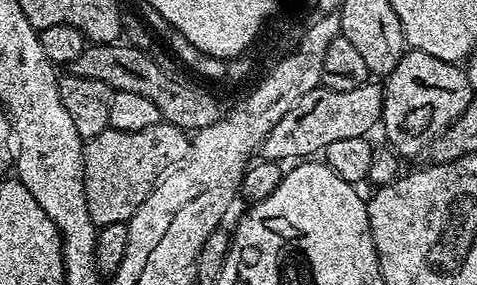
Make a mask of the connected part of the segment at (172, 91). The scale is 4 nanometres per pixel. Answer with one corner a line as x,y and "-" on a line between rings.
91,43
81,51
76,61
69,66
70,76
81,79
97,79
112,91
133,91
133,95
145,95
145,99
157,106
160,118
166,124
176,125
184,131
196,131
213,123
221,115
219,101
178,81
168,70
159,66
150,53
138,49
133,43

